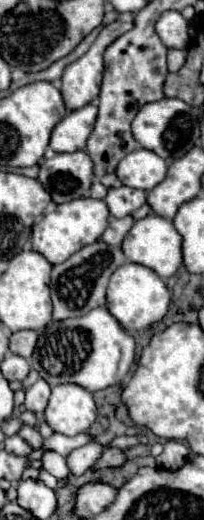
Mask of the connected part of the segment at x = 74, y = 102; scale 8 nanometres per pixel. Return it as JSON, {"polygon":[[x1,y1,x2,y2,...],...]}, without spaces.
{"polygon":[[114,21,106,25,92,43,92,47,86,51,86,55,82,55,78,61,70,63,64,69,60,93,64,97,64,105,68,111,80,109,98,97,102,73,104,73,104,63,102,63,104,49,132,27,134,27,132,21,130,23]]}

